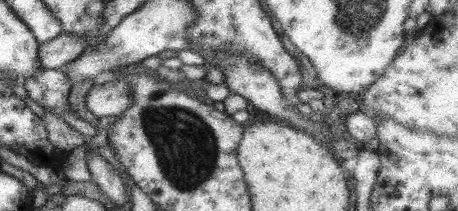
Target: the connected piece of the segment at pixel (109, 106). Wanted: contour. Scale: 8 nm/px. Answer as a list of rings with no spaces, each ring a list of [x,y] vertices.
[[[123,80],[92,87],[85,96],[86,107],[95,115],[118,116],[131,106],[131,86]]]

